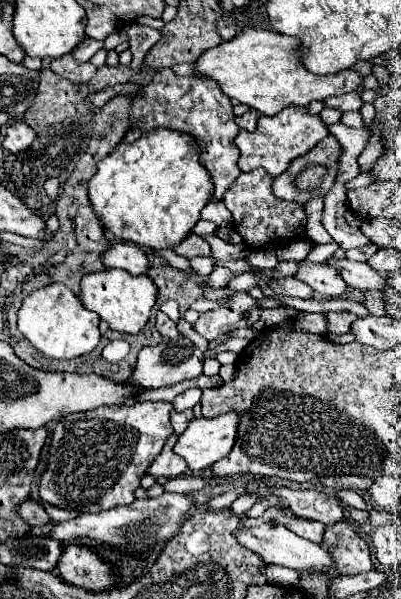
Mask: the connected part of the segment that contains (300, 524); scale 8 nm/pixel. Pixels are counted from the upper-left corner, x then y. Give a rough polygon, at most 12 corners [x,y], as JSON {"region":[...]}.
{"region":[[269,509],[275,519],[303,539],[321,543],[323,523],[287,517],[279,509]]}

